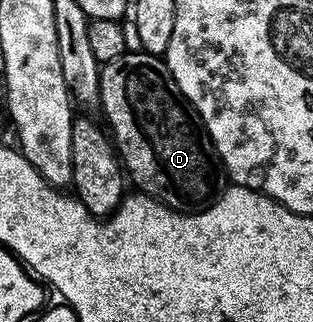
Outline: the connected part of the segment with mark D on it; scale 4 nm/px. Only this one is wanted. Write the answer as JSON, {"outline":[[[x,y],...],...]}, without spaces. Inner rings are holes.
{"outline":[[[143,50],[138,52],[126,51],[118,58],[114,58],[114,62],[106,62],[100,69],[100,108],[104,112],[103,119],[108,119],[107,127],[110,129],[111,139],[114,141],[114,147],[122,161],[123,167],[129,173],[136,172],[136,185],[139,191],[145,196],[152,196],[160,203],[168,208],[178,212],[200,212],[203,208],[208,208],[215,202],[220,193],[226,187],[226,173],[224,171],[224,163],[220,161],[219,154],[216,153],[216,147],[208,132],[204,129],[204,124],[200,120],[200,116],[196,113],[196,107],[186,98],[186,94],[182,94],[182,90],[178,90],[178,82],[174,82],[174,74],[170,74],[167,63],[161,57],[152,56]]]}

